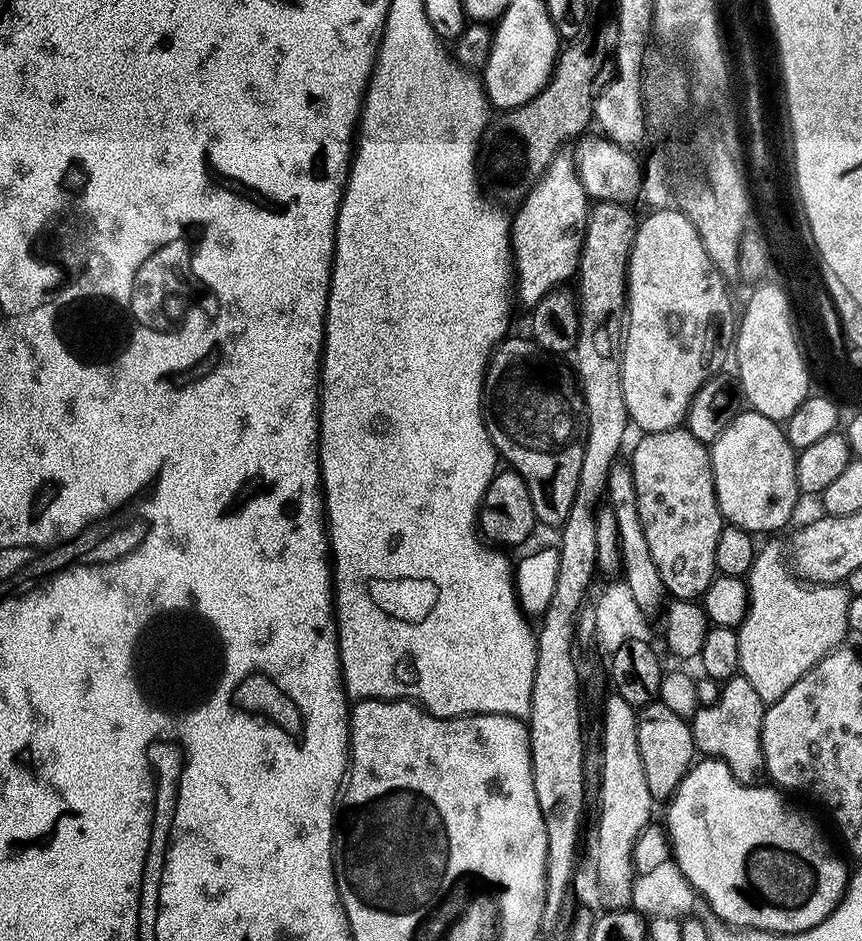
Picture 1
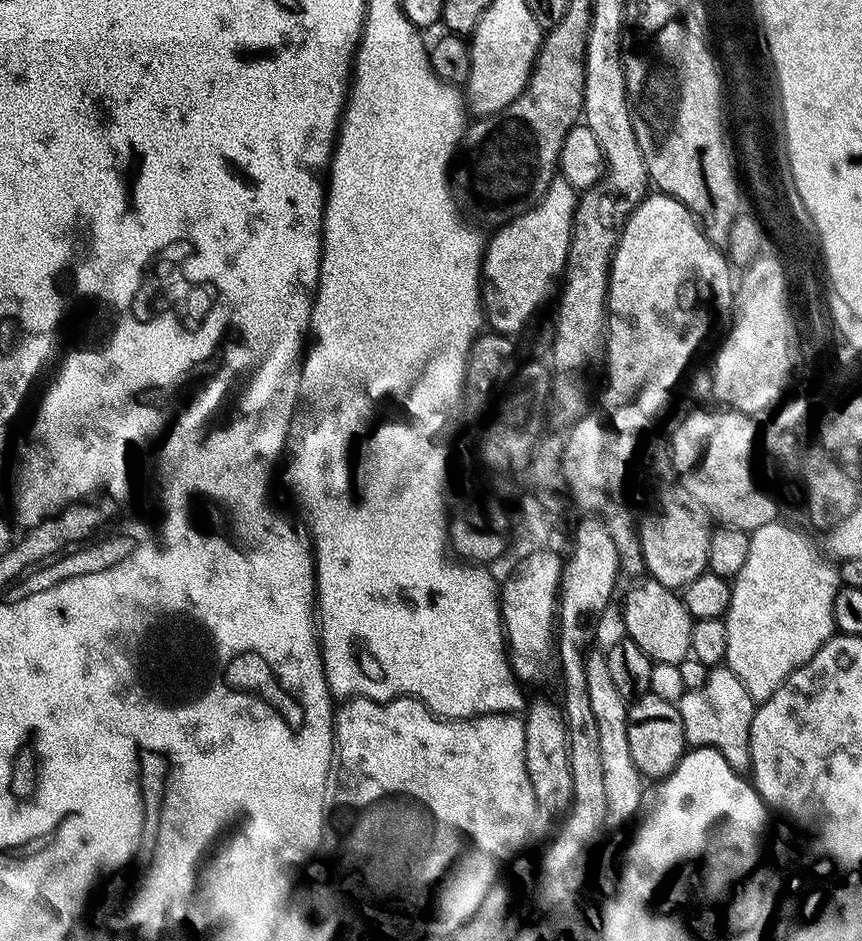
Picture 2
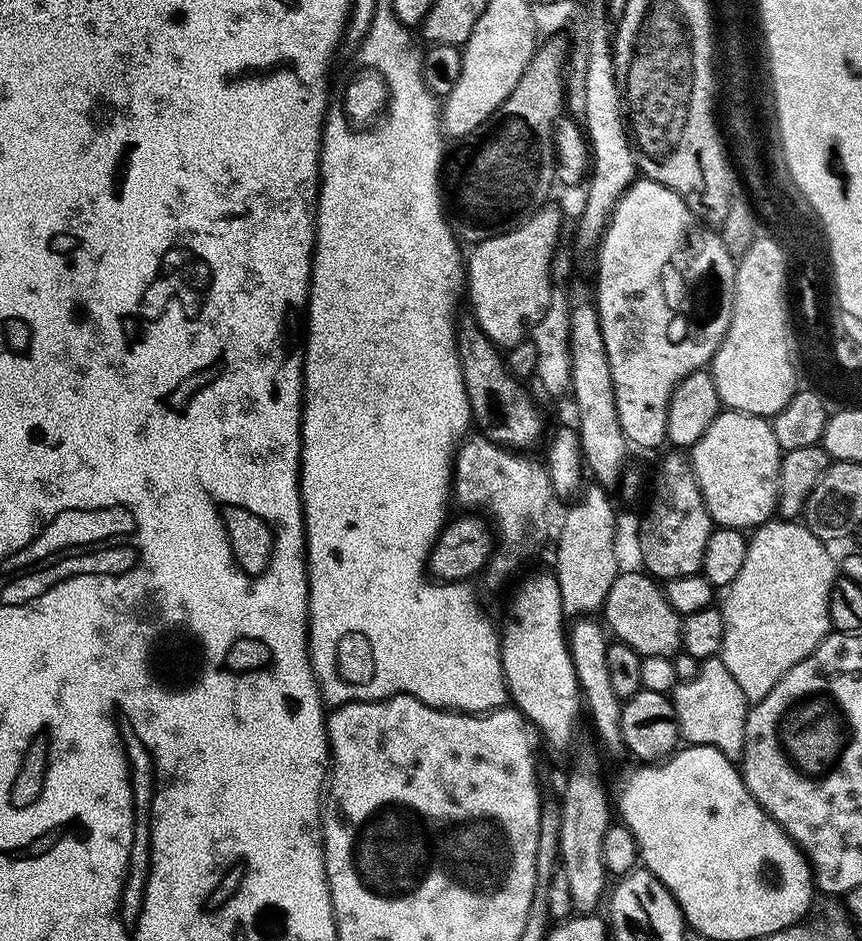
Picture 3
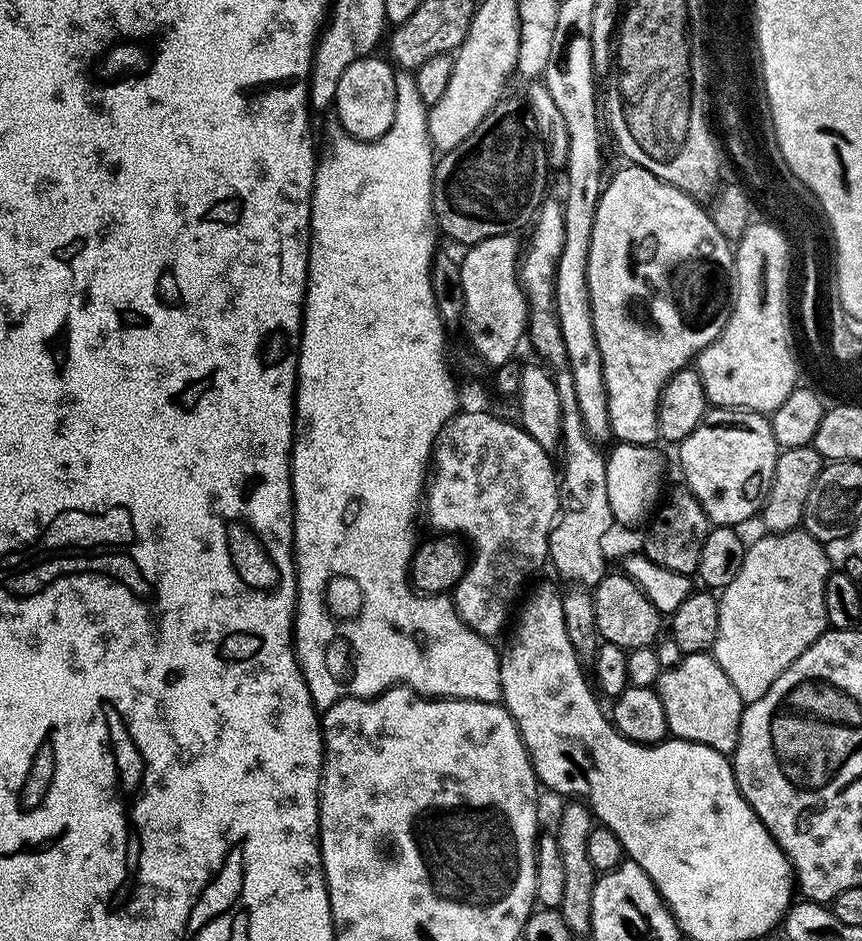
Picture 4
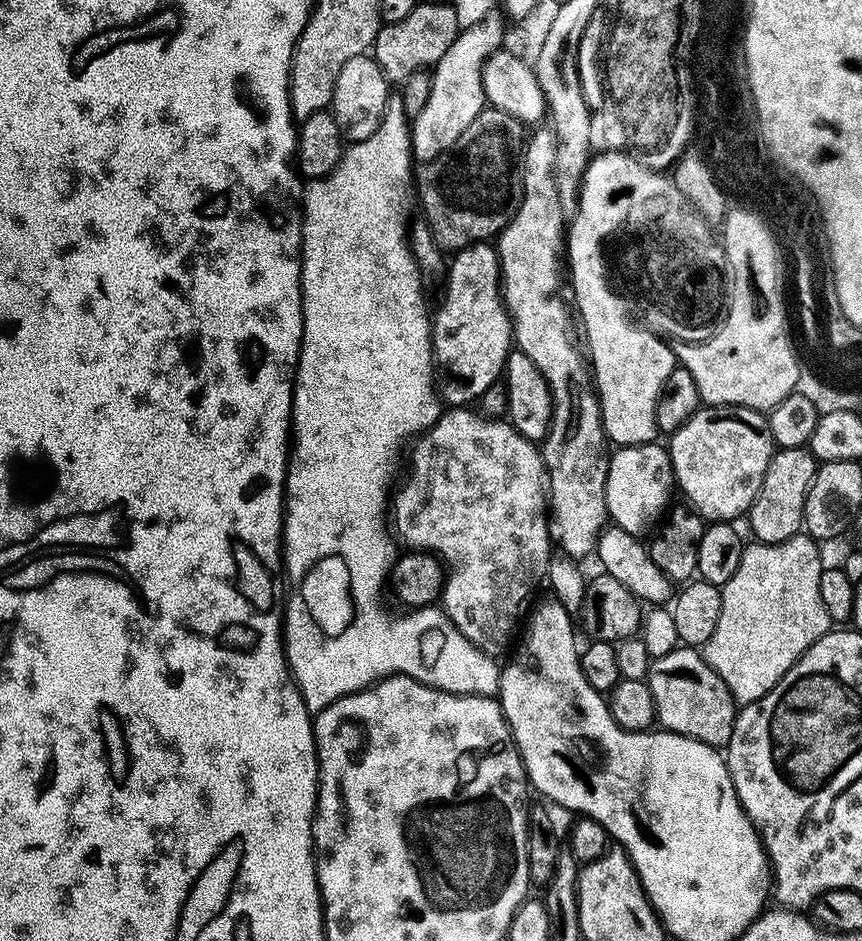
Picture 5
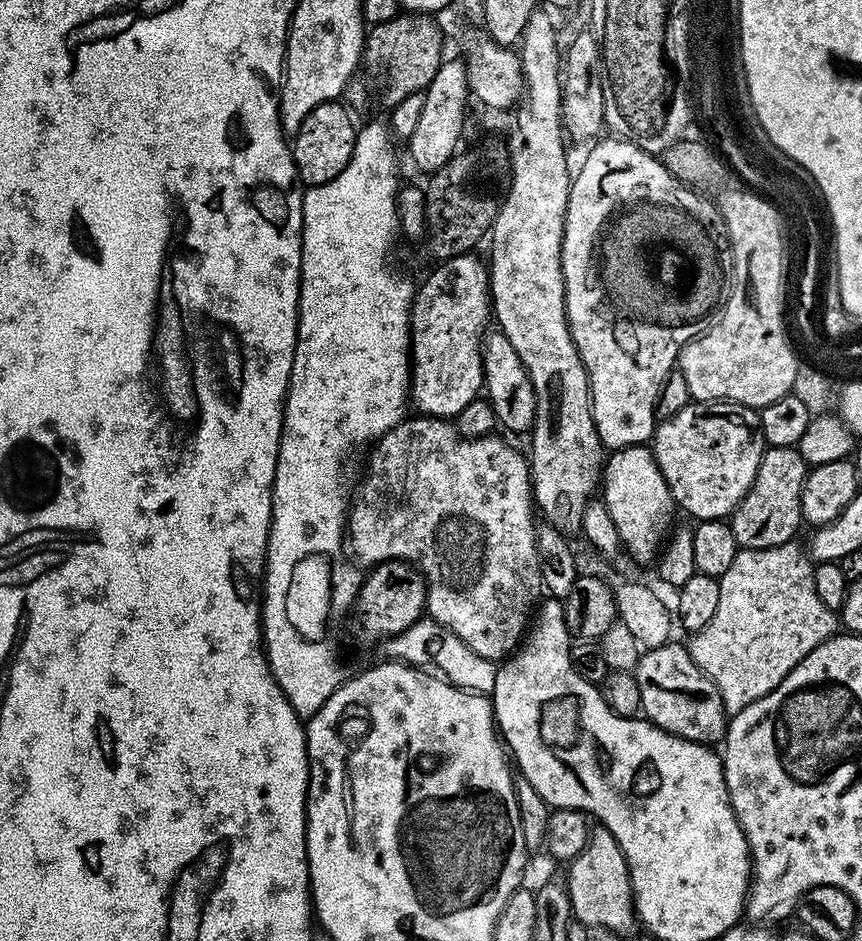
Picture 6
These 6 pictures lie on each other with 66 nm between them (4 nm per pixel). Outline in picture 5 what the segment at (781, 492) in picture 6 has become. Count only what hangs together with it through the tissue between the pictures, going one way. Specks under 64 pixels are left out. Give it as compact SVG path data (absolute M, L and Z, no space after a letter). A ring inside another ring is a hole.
M807 447L782 448L773 451L770 466L766 470L766 478L762 478L762 486L748 507L746 521L752 527L757 541L762 544L781 544L786 538L797 535L804 523L804 507L806 494L810 490L810 482L814 478L818 461Z

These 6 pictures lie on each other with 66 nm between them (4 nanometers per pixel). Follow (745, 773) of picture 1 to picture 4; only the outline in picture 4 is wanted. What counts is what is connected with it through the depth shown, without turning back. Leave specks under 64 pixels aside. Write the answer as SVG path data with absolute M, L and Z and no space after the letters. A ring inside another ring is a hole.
M708 652L681 655L674 667L661 671L654 689L661 698L668 731L675 739L710 746L725 754L736 749L740 719L746 705L738 690L734 690L734 682L726 678L726 670L718 666L715 656Z

